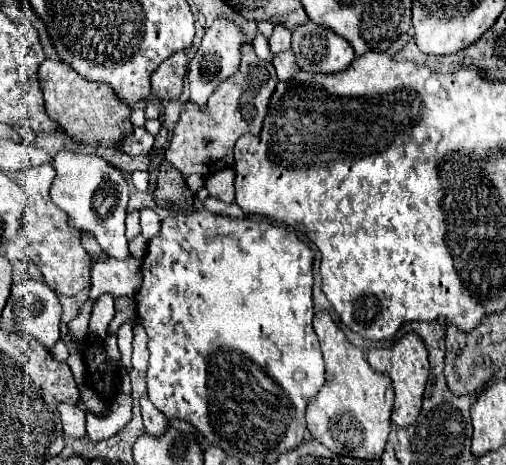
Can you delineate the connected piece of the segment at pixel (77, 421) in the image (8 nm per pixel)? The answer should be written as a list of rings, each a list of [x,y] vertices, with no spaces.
[[[62,405],[60,409],[60,417],[62,417],[62,427],[64,427],[64,435],[70,439],[80,439],[84,437],[86,429],[84,429],[84,411],[78,405]]]

